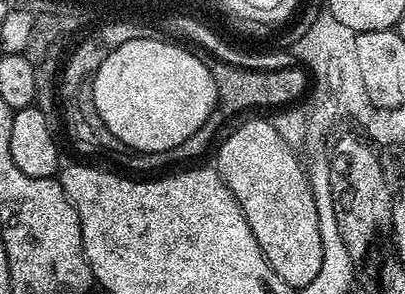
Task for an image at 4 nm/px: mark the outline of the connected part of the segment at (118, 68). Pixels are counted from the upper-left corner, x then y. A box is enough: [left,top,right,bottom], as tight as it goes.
[93,38,218,153]

